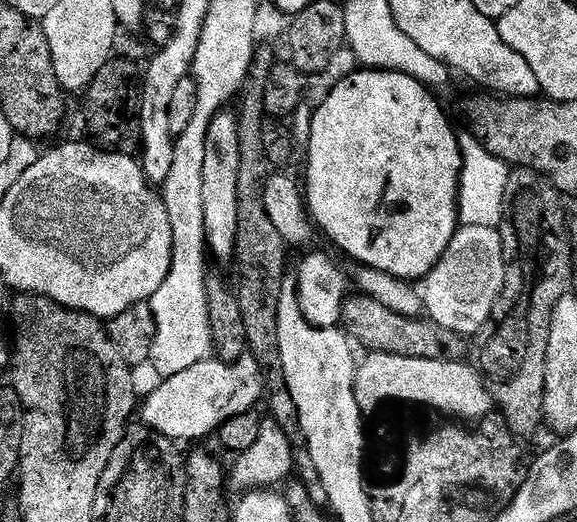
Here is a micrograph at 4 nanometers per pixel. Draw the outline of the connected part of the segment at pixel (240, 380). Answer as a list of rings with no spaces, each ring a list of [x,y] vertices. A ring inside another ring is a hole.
[[[246,355],[233,363],[226,363],[217,357],[204,360],[203,363],[195,363],[186,371],[164,378],[159,383],[161,385],[150,393],[146,401],[144,398],[141,405],[144,419],[142,422],[148,428],[176,441],[201,439],[209,434],[212,436],[230,418],[254,410],[259,405],[257,404],[259,399],[262,400],[266,392],[264,376],[266,377],[265,371],[261,368],[257,358],[252,355]]]

